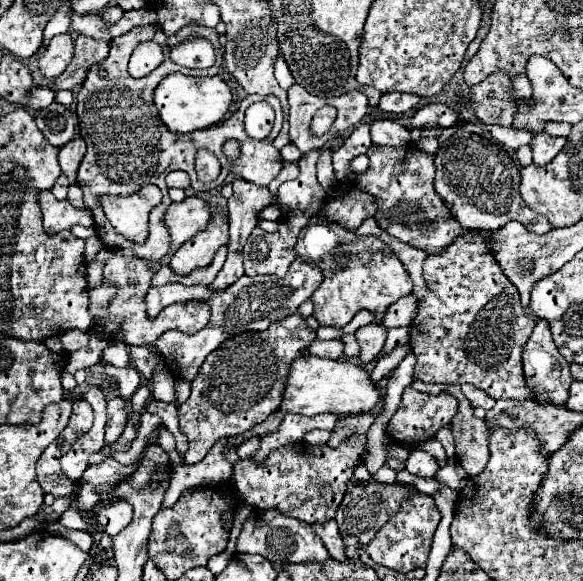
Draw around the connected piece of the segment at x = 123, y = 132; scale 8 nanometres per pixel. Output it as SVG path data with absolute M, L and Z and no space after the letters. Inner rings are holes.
M147 25L147 27L137 27L131 29L125 35L119 35L111 41L111 51L107 55L105 61L89 67L87 77L77 93L77 117L79 117L79 131L81 137L87 143L87 153L81 161L79 173L77 173L77 183L83 189L83 201L85 207L91 209L93 219L95 219L95 229L99 239L107 245L107 249L131 249L139 259L145 261L161 261L167 251L169 251L169 231L165 225L165 211L169 207L169 195L167 195L167 185L165 185L165 177L169 171L181 169L185 173L195 173L195 155L201 149L209 149L215 153L215 157L221 163L221 175L217 177L217 181L213 183L201 183L201 191L209 191L215 189L219 185L223 185L223 181L227 179L229 173L235 173L243 179L247 179L249 183L255 185L269 185L277 173L281 171L283 159L279 155L279 149L273 147L273 139L277 137L277 133L281 131L283 125L283 112L277 97L273 95L261 96L258 94L247 95L238 105L237 111L223 123L223 125L213 125L211 129L201 129L197 133L187 133L187 135L175 135L171 133L165 123L161 121L155 105L153 105L153 89L159 85L159 81L169 75L169 73L182 73L192 77L215 76L218 69L222 66L223 55L221 55L221 45L219 45L219 35L215 29L205 29L205 27L193 27L187 25L185 29L181 29L181 33L173 35L173 37L165 37L165 33L161 31L161 27L157 25ZM189 37L203 37L203 39L213 39L215 41L215 51L217 51L217 59L215 65L211 69L190 69L179 67L169 59L169 49L171 45L179 43L177 39L189 39ZM143 41L157 41L163 45L163 63L149 73L147 77L135 79L129 75L127 71L127 63L129 57L135 49L135 45L143 43ZM97 69L107 69L109 77L101 79L97 75ZM260 100L267 101L275 111L275 125L269 133L269 137L265 139L253 139L245 133L243 120L246 109L253 103ZM227 139L237 139L241 143L241 157L231 165L225 155L223 155L223 143ZM145 183L155 183L161 191L163 191L163 201L161 205L157 205L151 211L149 217L149 239L143 245L137 243L129 243L121 237L113 237L111 235L111 225L101 209L101 199L107 195L113 197L121 197L121 195L133 195L137 193Z

